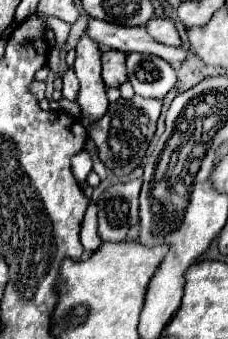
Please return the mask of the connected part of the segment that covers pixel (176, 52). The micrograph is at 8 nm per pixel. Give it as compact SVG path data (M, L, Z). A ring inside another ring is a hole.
M91 18L89 26L87 26L87 34L93 40L97 40L99 44L107 46L107 48L121 50L125 54L143 52L143 54L159 56L173 66L181 64L189 56L189 52L185 52L183 48L171 48L171 46L163 46L163 44L155 42L145 32L143 26L127 28L127 26L119 26L119 24L111 24L111 22L105 22L105 20Z

